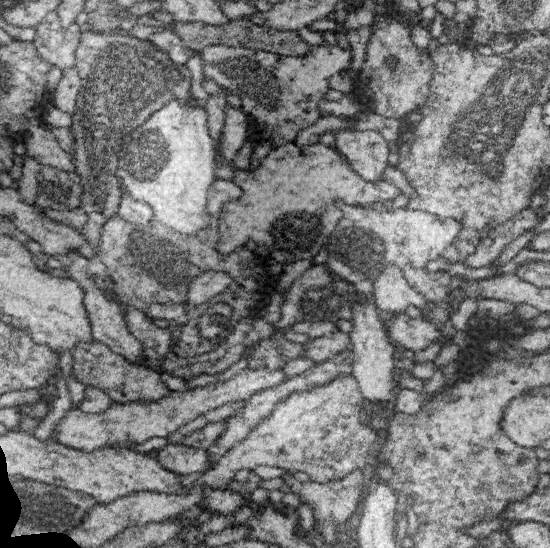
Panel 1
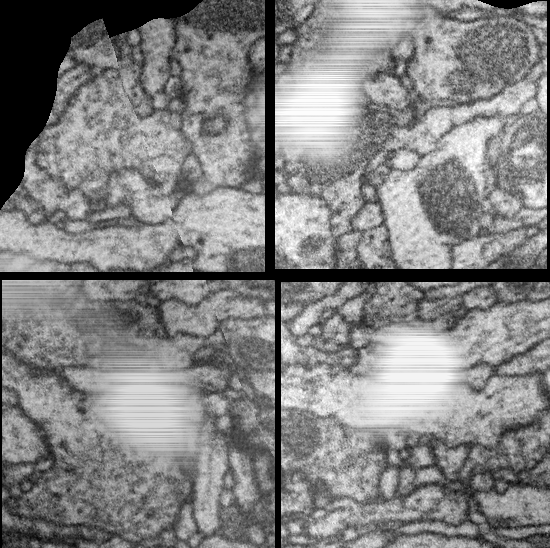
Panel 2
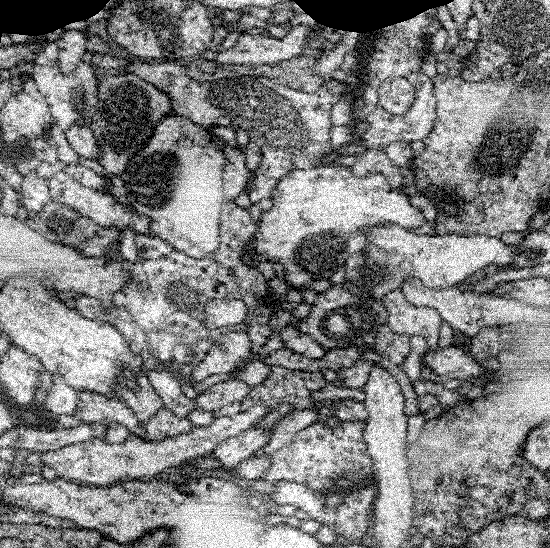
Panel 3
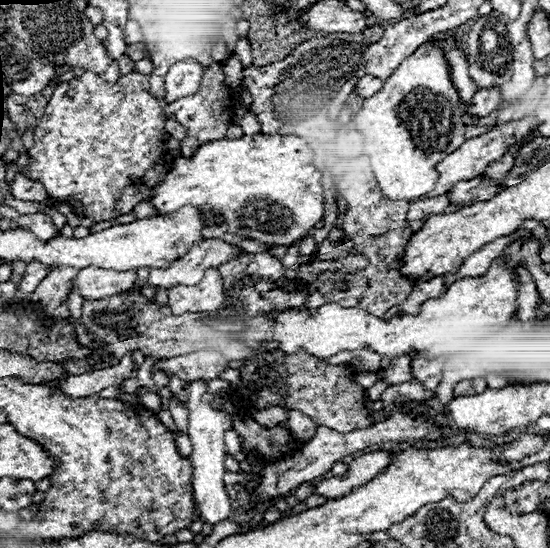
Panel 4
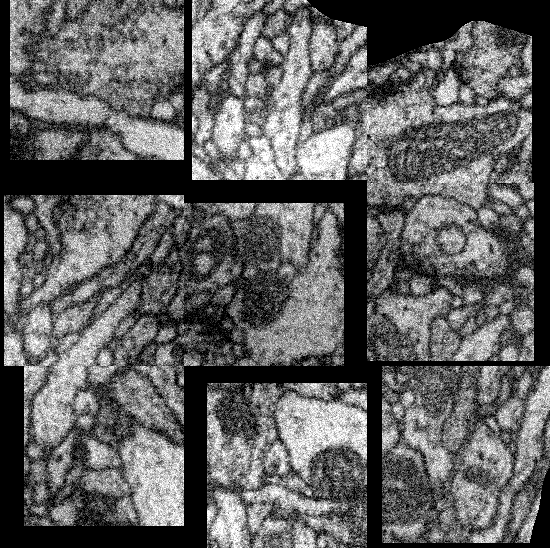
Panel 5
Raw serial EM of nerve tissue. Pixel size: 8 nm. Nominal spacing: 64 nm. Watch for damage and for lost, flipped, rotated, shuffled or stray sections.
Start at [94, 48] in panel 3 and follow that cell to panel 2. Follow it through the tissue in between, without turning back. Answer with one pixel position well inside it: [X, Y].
[326, 159]

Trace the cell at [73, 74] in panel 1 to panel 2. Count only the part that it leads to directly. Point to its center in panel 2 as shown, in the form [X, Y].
[506, 205]

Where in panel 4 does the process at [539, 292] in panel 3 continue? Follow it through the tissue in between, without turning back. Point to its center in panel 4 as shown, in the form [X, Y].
[92, 283]

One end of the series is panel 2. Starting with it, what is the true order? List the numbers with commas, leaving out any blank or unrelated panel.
2, 4, 3, 5, 1

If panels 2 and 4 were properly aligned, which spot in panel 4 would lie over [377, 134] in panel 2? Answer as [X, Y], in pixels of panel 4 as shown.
[340, 64]

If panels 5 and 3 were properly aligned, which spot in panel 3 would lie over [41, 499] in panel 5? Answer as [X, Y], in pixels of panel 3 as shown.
[7, 450]

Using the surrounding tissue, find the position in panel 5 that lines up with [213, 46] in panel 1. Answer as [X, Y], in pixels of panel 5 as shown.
[450, 416]

